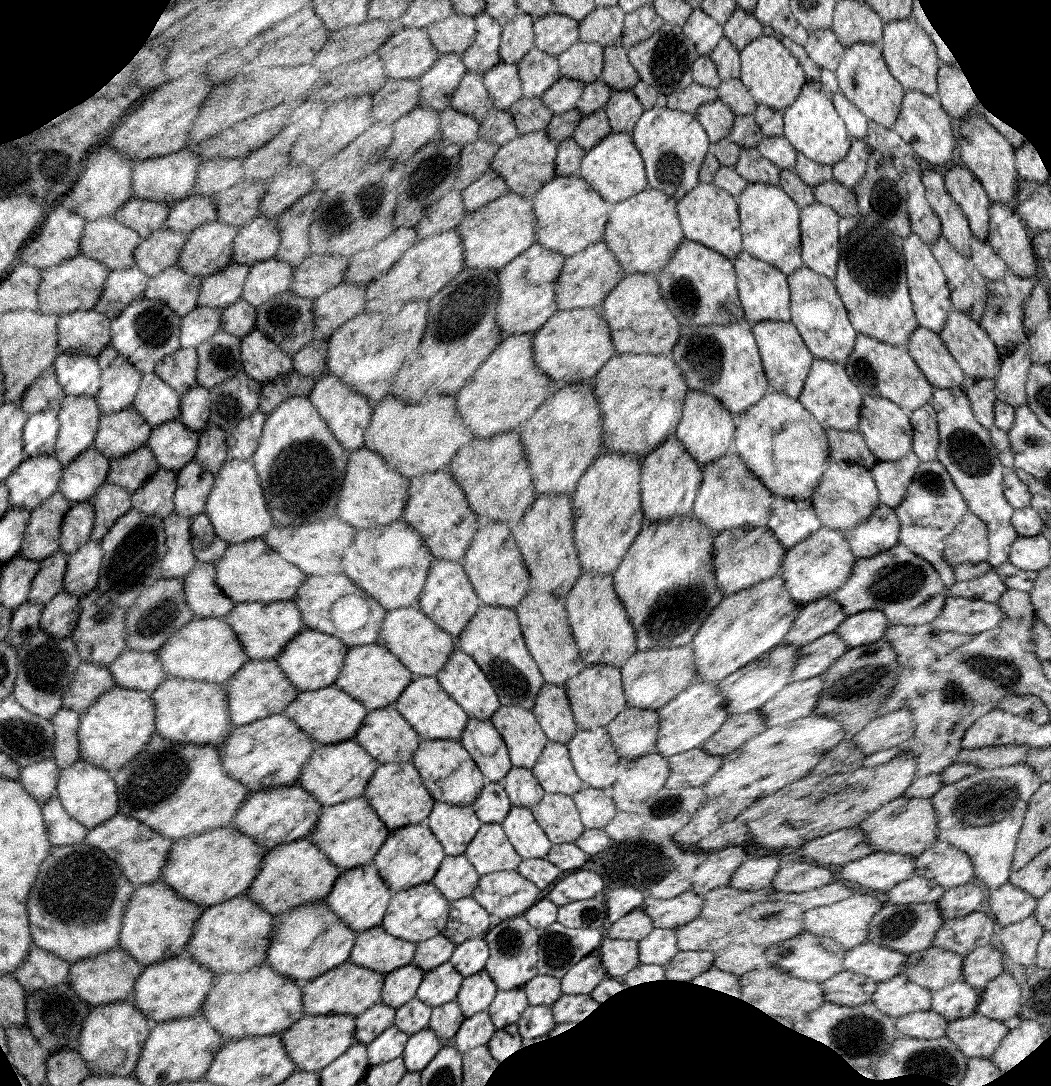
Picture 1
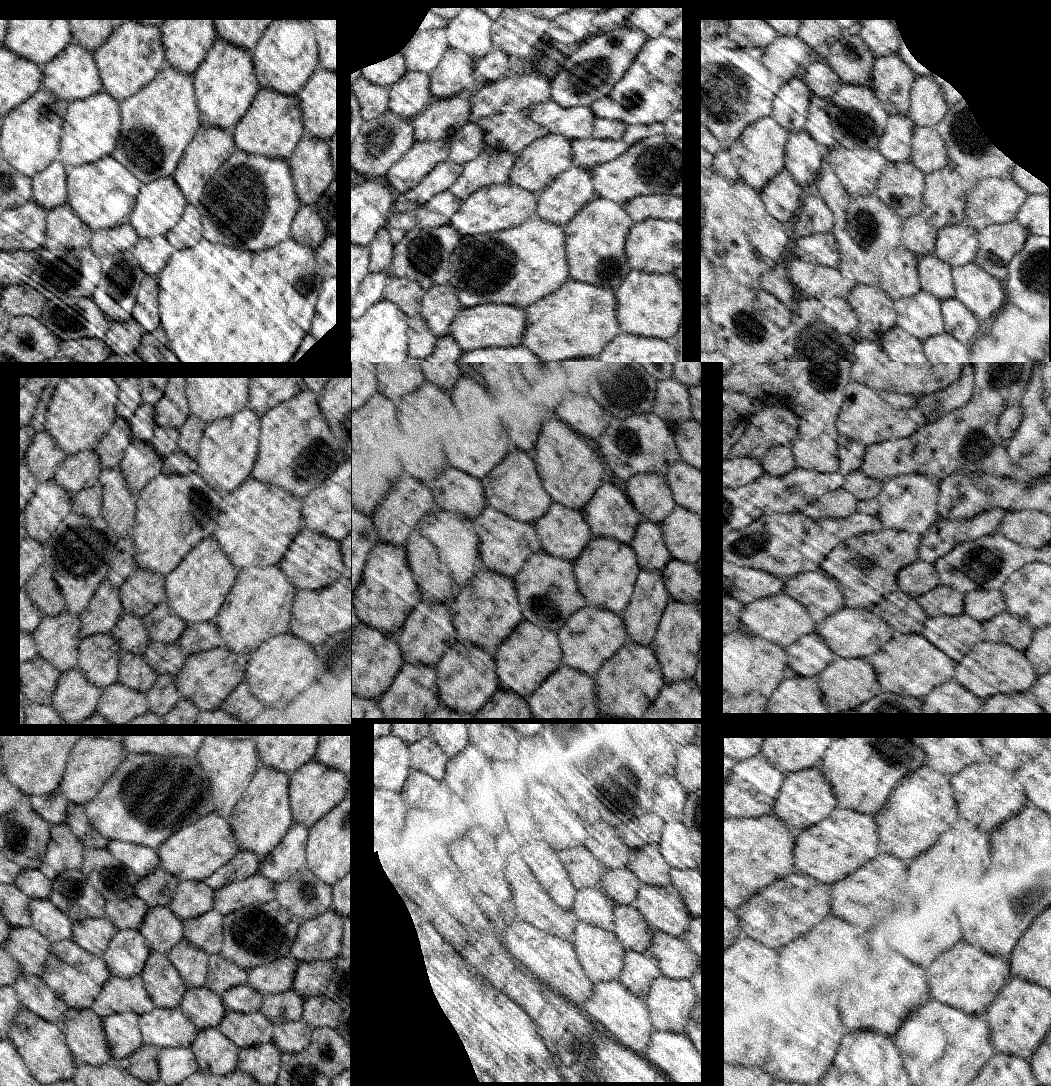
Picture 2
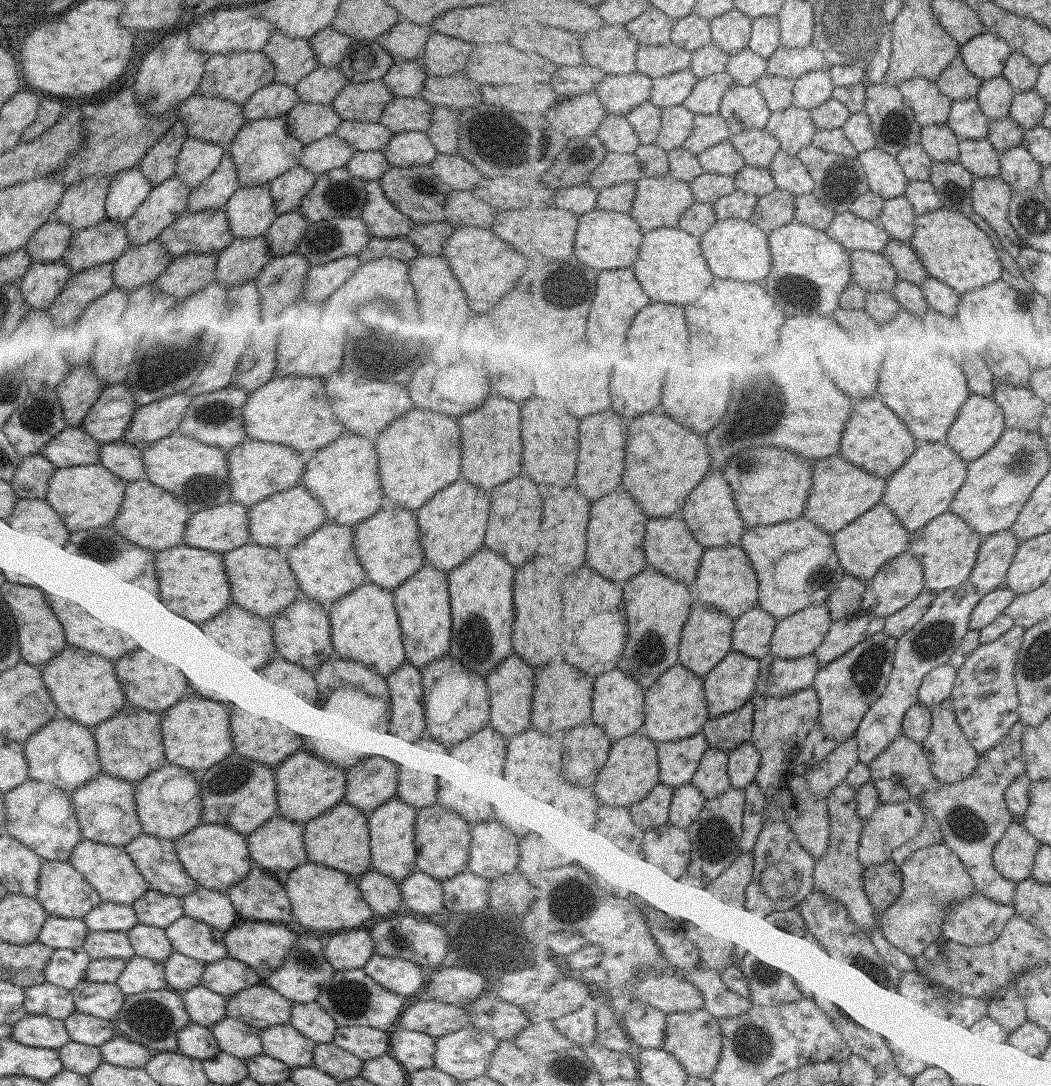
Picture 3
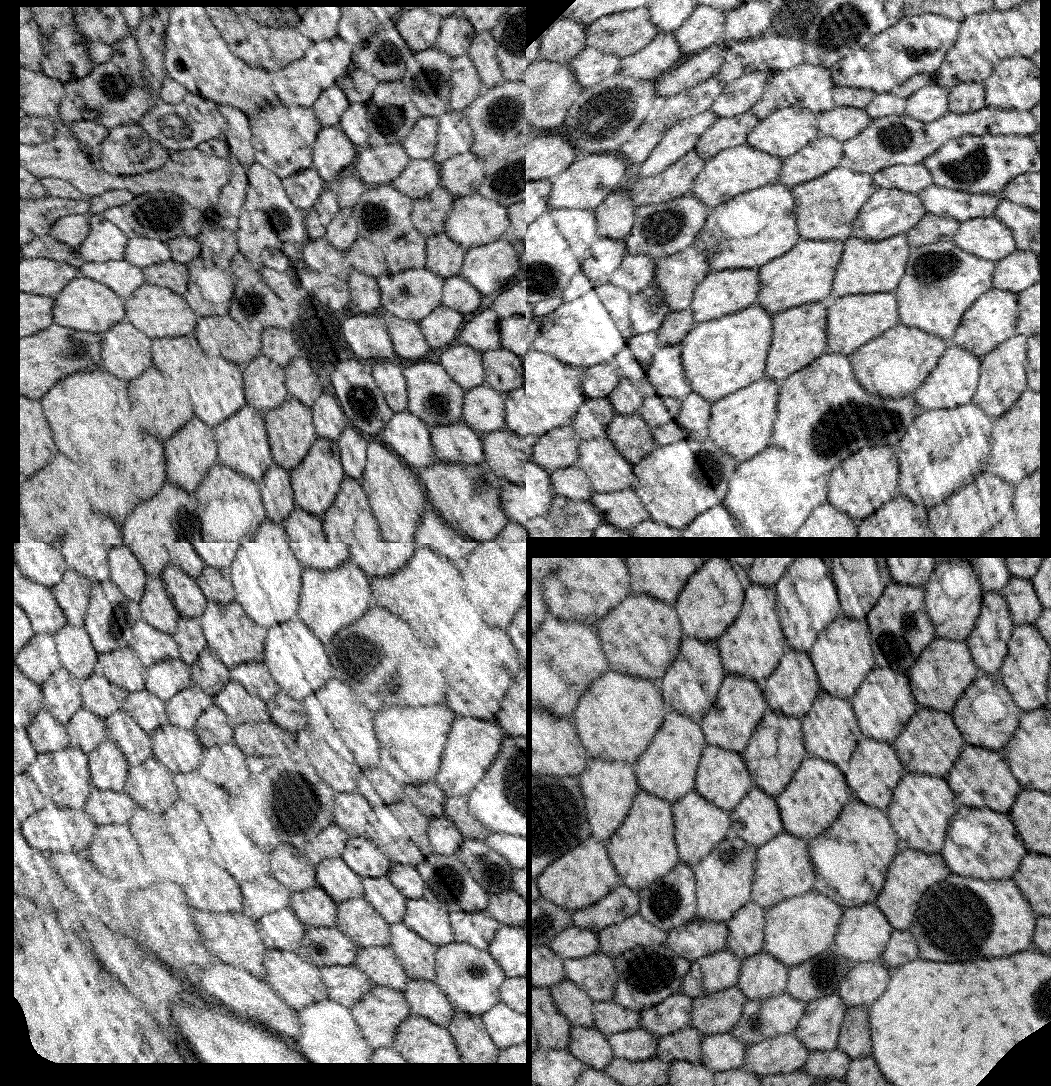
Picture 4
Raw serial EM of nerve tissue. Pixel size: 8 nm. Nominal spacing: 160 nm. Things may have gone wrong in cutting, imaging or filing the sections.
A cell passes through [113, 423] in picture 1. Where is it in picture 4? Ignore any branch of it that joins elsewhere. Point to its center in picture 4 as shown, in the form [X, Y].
[554, 1030]

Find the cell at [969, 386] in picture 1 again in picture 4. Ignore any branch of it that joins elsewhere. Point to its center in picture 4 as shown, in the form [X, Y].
[842, 121]

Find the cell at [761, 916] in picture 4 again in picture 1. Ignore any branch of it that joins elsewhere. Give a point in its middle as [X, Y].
[140, 671]

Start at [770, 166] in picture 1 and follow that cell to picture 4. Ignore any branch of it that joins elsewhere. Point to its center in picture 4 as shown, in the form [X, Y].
[663, 376]

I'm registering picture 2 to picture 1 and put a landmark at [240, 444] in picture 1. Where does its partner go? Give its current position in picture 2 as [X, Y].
[133, 857]

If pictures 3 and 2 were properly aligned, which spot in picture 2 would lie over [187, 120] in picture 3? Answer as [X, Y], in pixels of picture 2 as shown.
[117, 1069]

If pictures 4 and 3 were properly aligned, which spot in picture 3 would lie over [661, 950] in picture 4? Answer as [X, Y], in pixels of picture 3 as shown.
[166, 394]

